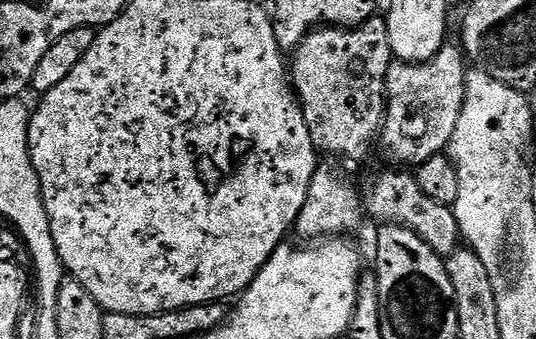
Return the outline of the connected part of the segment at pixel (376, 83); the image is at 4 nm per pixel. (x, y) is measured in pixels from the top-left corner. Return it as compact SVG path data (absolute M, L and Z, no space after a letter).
M372 17L359 27L332 27L324 25L310 31L293 52L295 64L289 67L289 78L295 88L300 107L303 108L305 125L320 152L340 155L359 163L371 155L371 146L376 146L381 135L383 120L387 117L387 74L393 62L387 21Z

